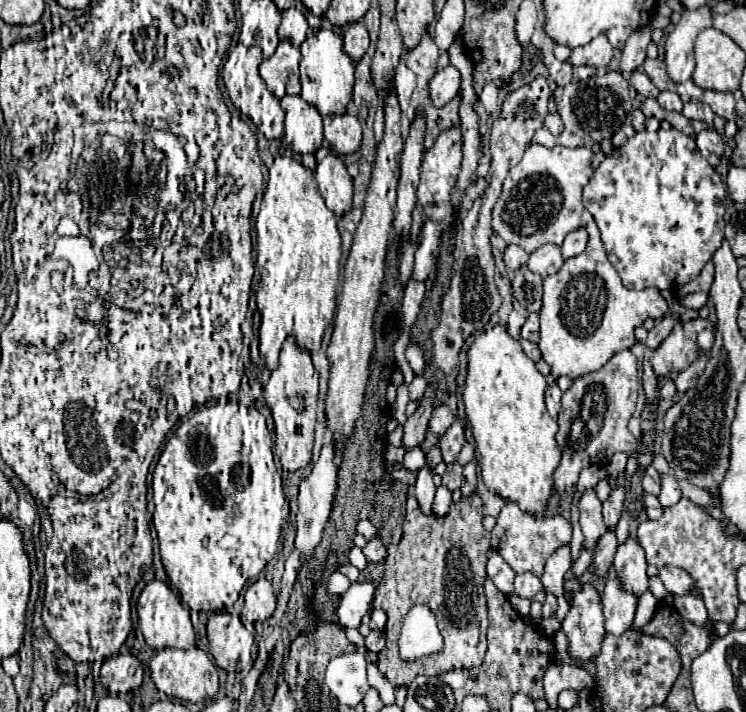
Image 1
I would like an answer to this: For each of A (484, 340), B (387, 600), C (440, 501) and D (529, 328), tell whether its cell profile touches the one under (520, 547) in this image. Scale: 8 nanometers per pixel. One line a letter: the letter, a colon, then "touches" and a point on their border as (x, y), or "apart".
A: touches (523, 510)
B: touches (489, 540)
C: apart
D: apart

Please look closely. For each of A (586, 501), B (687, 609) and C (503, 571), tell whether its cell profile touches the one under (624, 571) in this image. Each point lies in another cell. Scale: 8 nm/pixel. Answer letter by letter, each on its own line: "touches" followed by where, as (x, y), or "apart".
A: apart
B: apart
C: apart

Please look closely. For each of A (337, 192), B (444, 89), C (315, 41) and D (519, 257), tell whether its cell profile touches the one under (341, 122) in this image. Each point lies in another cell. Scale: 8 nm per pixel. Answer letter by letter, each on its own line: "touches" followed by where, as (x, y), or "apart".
A: touches (338, 154)
B: apart
C: touches (333, 114)
D: apart

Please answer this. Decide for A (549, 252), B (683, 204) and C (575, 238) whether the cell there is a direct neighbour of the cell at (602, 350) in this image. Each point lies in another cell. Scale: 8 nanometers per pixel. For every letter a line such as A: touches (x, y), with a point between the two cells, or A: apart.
A: touches (556, 272)
B: touches (616, 268)
C: touches (584, 248)

